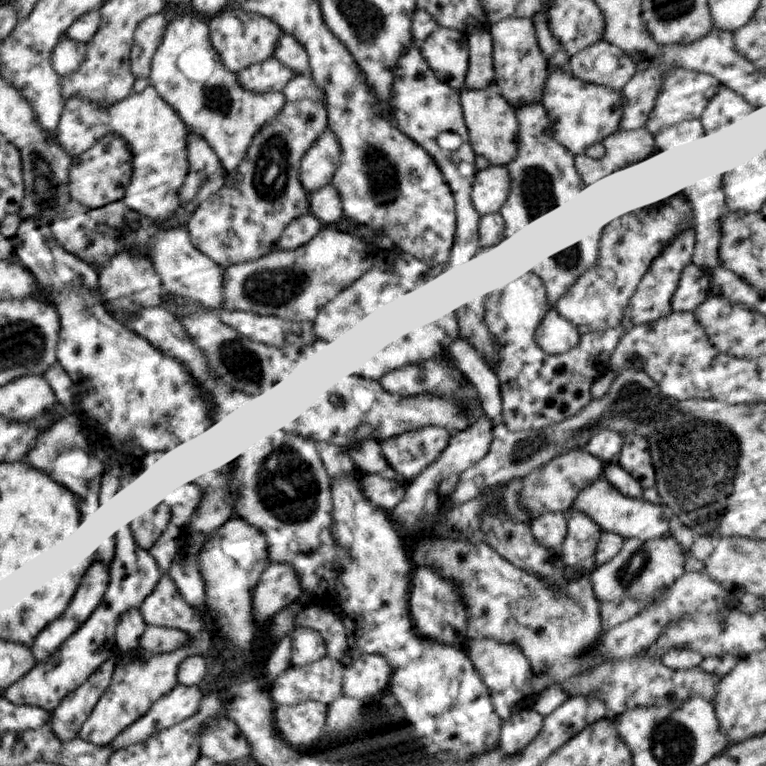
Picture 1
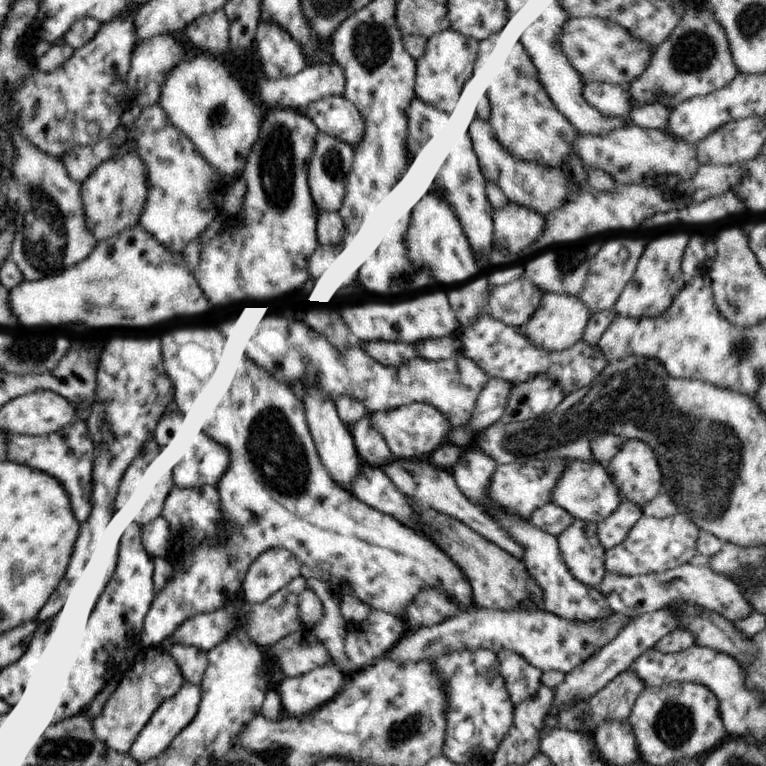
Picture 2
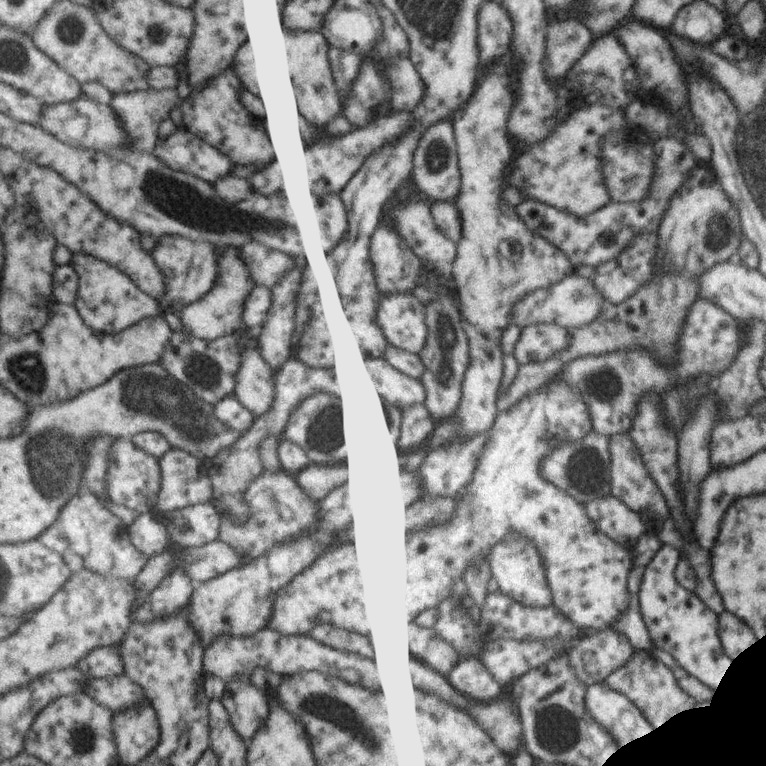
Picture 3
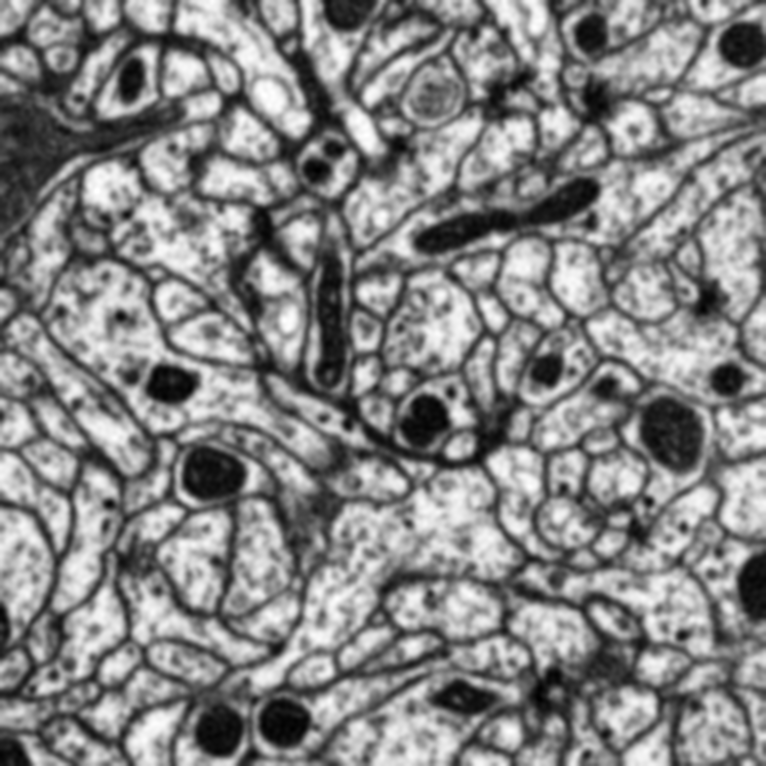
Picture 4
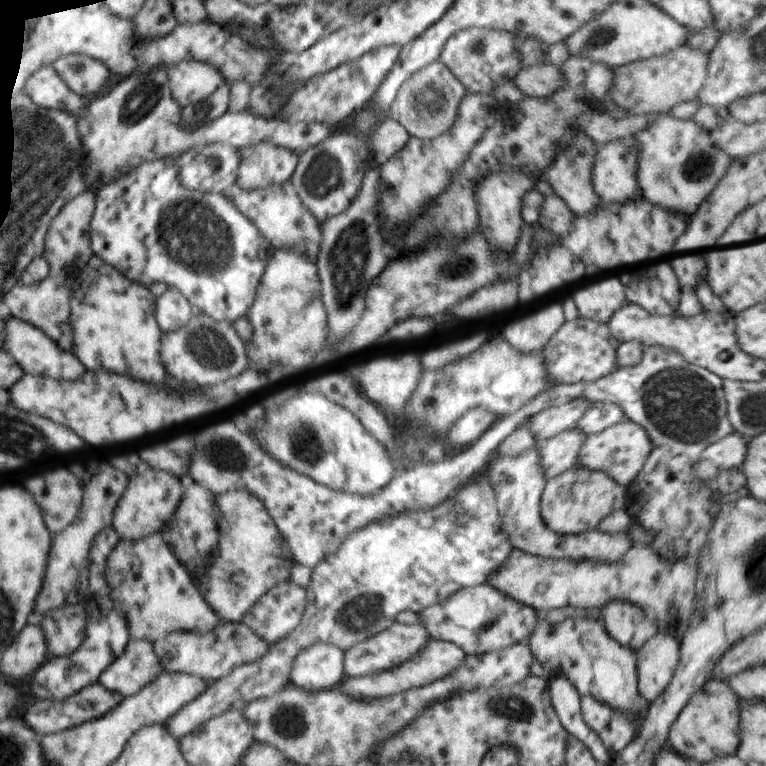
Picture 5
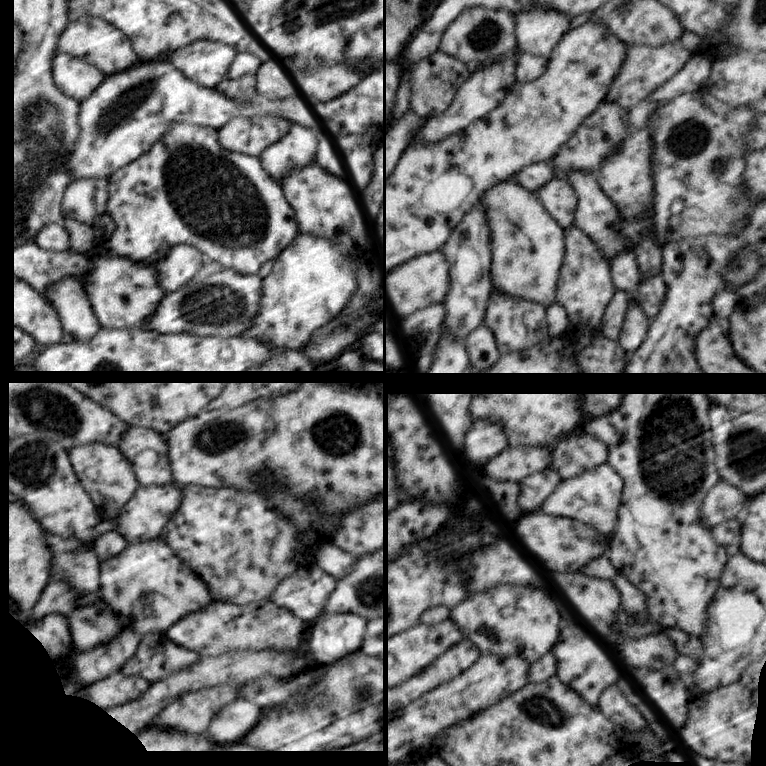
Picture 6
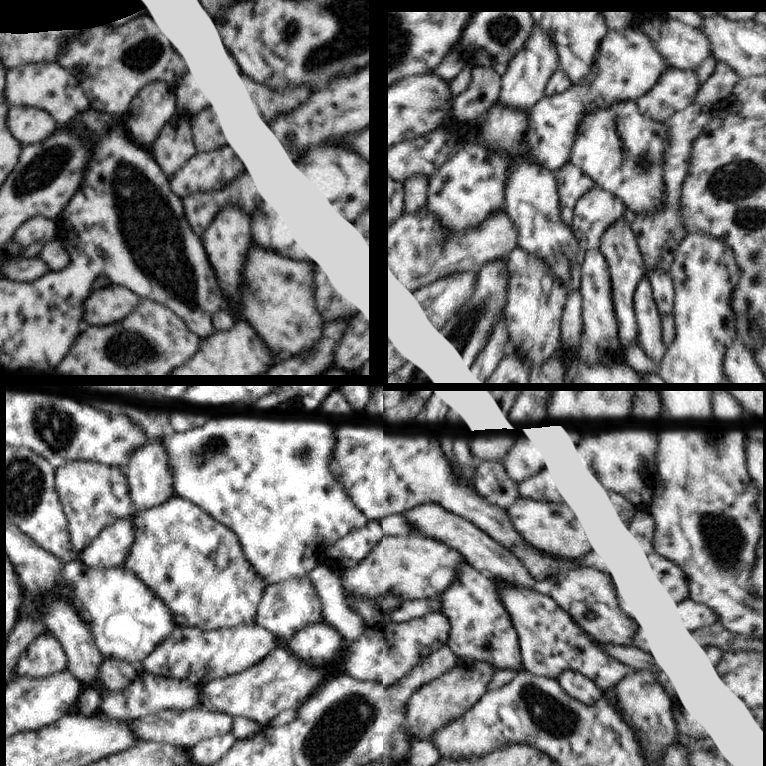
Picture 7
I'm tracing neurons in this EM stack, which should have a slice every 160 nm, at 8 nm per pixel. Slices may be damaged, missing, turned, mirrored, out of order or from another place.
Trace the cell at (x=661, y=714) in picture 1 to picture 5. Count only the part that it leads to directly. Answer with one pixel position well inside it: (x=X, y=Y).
(x=709, y=728)

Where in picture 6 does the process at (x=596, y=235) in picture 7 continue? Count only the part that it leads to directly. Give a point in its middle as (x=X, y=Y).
(x=558, y=197)

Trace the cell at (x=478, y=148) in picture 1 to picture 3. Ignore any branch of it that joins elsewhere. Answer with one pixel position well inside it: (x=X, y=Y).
(x=183, y=152)

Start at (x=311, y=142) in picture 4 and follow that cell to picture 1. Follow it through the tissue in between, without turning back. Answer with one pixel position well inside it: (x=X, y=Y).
(x=318, y=166)

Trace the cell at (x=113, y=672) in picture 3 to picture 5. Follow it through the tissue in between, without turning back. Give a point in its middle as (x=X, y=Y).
(x=656, y=664)

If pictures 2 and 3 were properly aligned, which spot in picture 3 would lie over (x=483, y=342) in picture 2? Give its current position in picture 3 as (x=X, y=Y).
(x=280, y=331)

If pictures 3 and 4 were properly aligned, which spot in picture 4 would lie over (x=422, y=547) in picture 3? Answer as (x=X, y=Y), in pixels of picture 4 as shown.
(x=366, y=552)

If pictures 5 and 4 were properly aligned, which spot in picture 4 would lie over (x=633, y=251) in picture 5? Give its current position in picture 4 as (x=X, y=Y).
(x=625, y=223)

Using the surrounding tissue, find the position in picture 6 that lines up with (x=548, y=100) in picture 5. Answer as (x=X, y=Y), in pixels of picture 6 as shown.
(x=545, y=85)

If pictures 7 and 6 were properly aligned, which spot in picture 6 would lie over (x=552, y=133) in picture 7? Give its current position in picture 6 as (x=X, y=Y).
(x=526, y=126)

